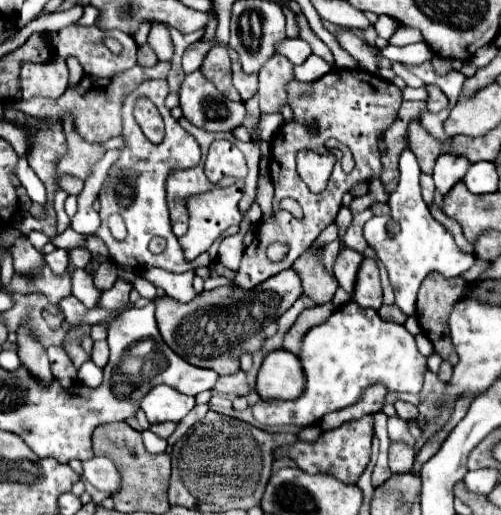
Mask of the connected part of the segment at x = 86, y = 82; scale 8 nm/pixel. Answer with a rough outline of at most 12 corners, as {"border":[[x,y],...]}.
{"border":[[170,61],[106,79],[84,75],[60,99],[16,109],[40,119],[76,117],[86,141],[122,133],[122,99],[146,79],[166,79]]}

